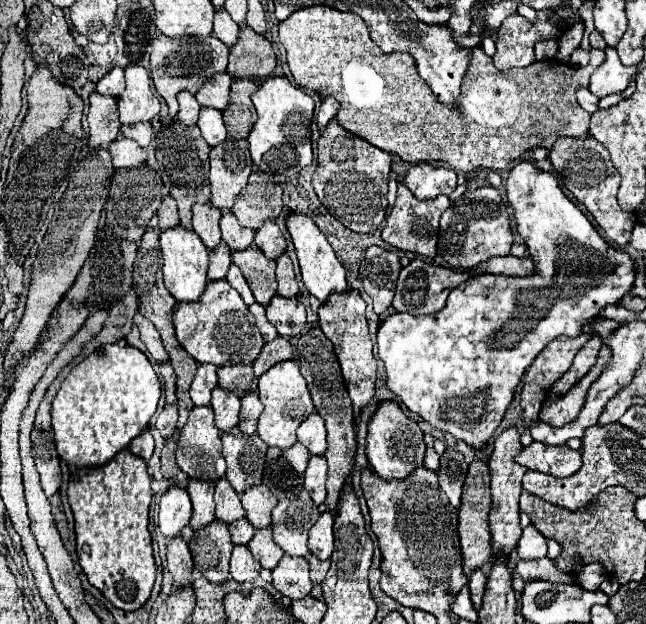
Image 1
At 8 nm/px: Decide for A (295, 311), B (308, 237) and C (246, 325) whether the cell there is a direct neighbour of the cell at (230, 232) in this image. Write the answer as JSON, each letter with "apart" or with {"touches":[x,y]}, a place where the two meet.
{"A":"apart","B":"apart","C":"apart"}

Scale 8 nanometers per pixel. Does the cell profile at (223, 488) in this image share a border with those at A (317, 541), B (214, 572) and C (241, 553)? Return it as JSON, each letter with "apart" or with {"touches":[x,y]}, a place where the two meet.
{"A":"apart","B":{"touches":[221,521]},"C":"apart"}

